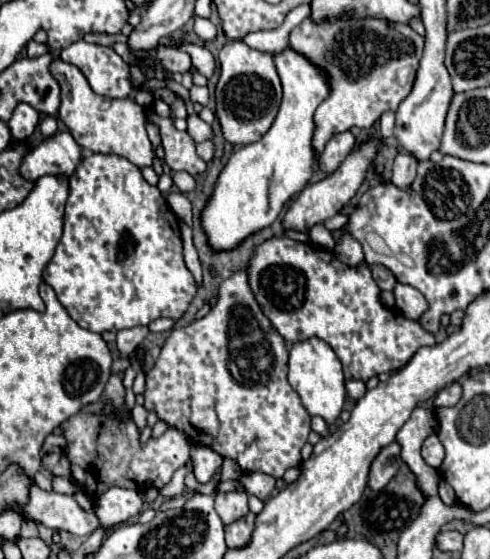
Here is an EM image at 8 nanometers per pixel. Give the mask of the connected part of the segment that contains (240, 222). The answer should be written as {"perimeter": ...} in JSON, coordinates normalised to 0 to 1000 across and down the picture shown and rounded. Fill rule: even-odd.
{"perimeter":[[[596,84],[563,95],[559,113],[580,159],[563,216],[531,252],[490,263],[465,284],[437,331],[433,352],[412,377],[412,406],[424,420],[429,442],[441,449],[473,445],[510,417],[555,403],[580,363],[616,342],[641,309],[641,202],[649,188],[673,170],[669,134],[629,102],[604,95]]]}

